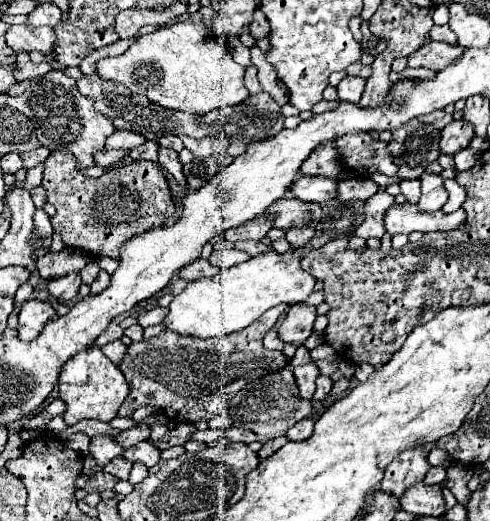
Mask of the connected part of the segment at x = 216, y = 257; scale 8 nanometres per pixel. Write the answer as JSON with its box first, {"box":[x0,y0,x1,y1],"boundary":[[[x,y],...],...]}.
{"box":[211,246,249,270],"boundary":[[[215,246],[213,254],[211,254],[211,262],[219,268],[219,270],[225,270],[229,266],[235,266],[239,262],[245,262],[249,256],[245,252],[237,252],[235,248],[231,246]]]}

